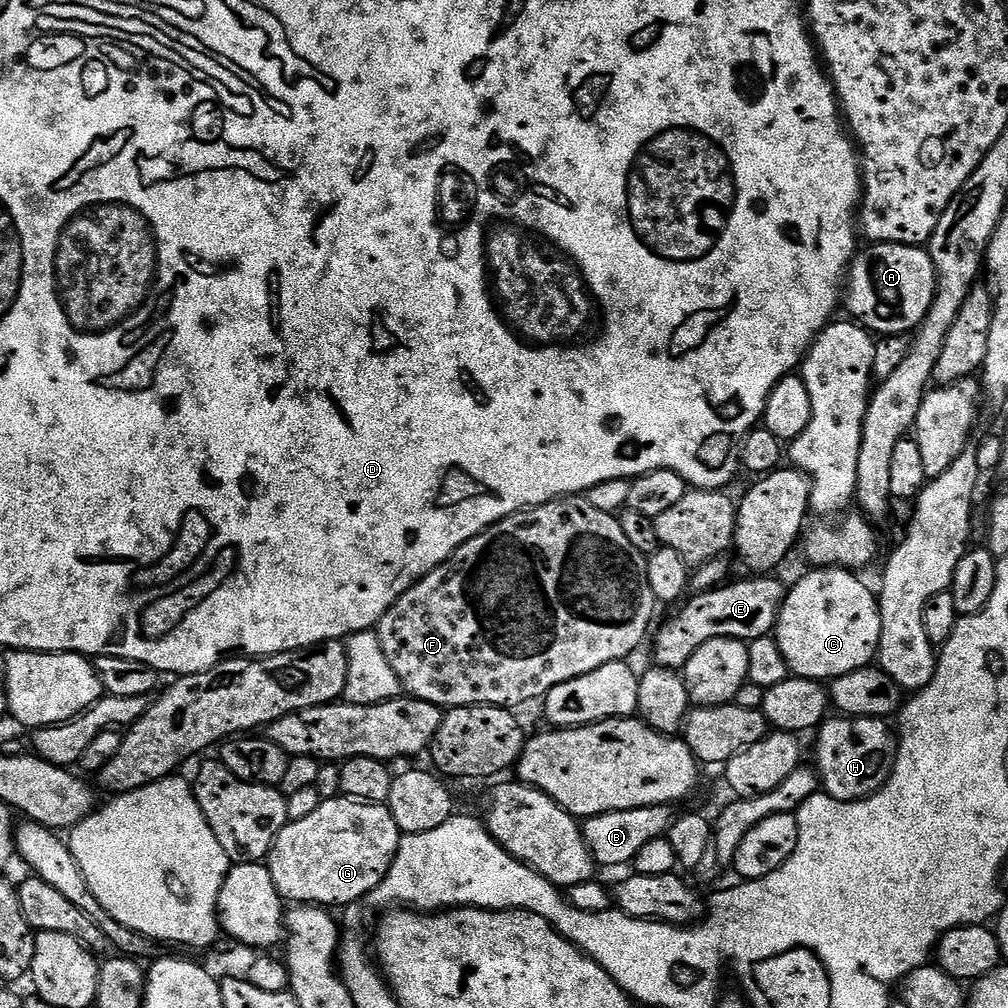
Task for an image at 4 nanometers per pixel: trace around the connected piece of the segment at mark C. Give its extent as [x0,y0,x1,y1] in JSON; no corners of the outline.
[774,568,882,682]

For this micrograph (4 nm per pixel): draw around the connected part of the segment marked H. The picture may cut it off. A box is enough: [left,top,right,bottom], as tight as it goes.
[816,718,898,800]

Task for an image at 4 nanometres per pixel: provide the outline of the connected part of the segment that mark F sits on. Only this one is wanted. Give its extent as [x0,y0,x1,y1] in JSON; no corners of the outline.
[378,494,658,710]

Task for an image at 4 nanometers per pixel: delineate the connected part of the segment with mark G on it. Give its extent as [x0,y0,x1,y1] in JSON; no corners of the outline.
[266,794,400,906]

